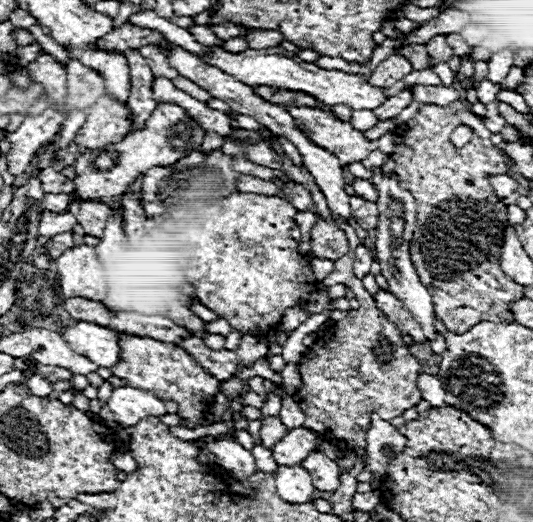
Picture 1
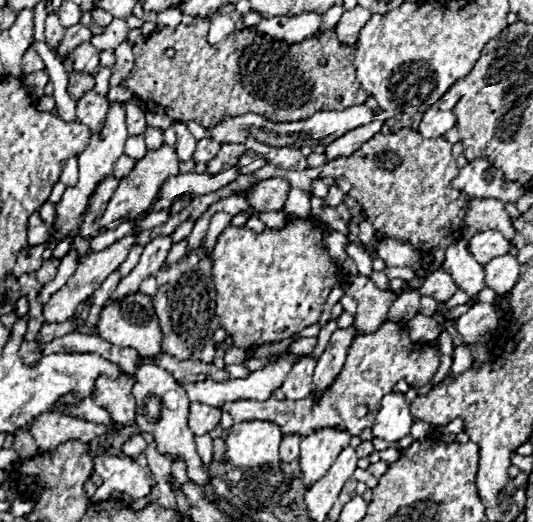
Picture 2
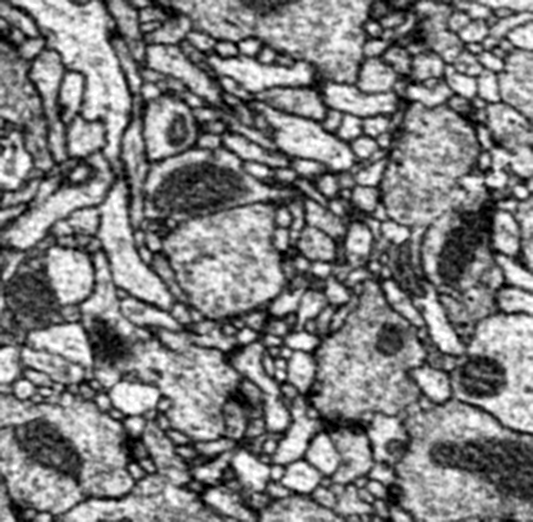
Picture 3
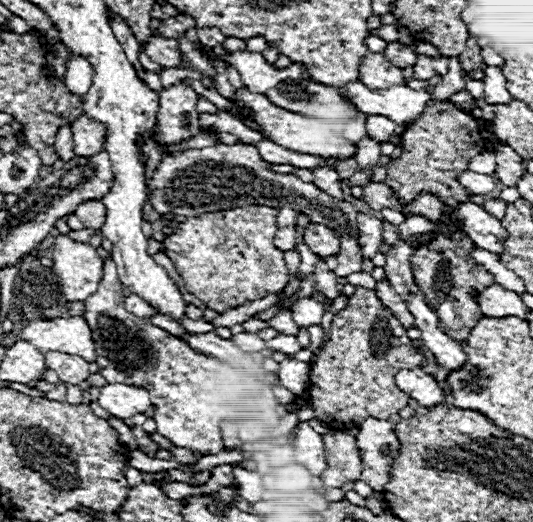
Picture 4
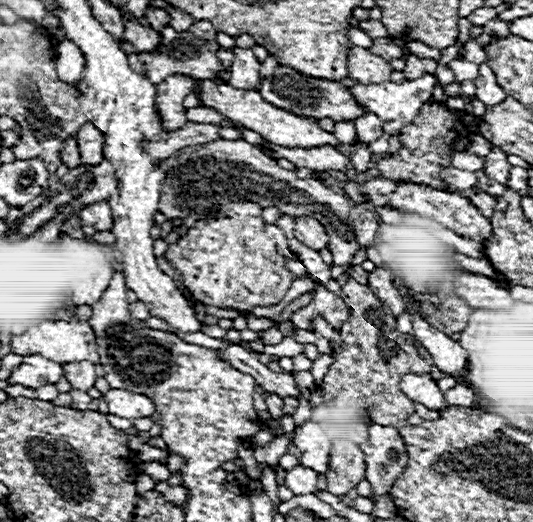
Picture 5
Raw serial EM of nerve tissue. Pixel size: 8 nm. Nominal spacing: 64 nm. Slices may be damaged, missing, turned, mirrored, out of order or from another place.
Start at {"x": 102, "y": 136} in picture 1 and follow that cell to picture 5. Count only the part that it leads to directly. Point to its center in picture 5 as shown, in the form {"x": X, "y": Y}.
{"x": 90, "y": 139}

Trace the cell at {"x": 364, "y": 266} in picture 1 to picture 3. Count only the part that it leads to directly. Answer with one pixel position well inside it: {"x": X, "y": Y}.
{"x": 359, "y": 239}

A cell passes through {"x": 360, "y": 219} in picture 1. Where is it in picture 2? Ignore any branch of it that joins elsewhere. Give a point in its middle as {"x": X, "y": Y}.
{"x": 227, "y": 158}

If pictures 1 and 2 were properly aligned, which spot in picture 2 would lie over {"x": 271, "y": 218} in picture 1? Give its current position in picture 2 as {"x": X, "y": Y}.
{"x": 238, "y": 244}

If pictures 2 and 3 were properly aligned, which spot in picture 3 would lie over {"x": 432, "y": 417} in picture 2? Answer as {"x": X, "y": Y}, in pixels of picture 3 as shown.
{"x": 147, "y": 438}

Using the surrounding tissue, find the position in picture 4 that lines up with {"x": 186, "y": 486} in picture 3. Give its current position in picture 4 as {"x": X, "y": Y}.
{"x": 178, "y": 490}

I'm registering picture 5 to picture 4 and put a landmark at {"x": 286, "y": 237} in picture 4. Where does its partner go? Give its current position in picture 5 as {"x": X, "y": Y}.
{"x": 278, "y": 232}

